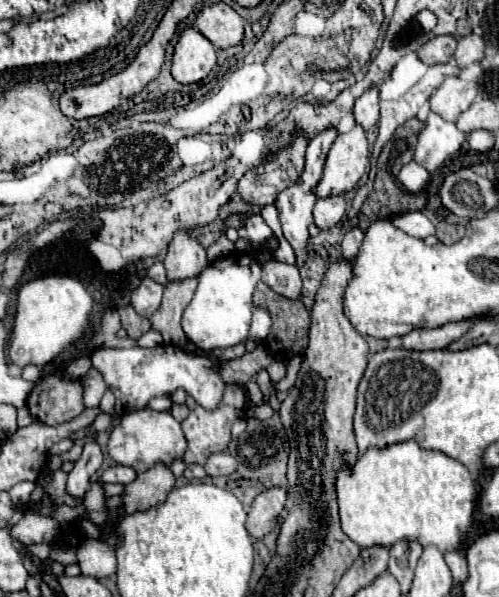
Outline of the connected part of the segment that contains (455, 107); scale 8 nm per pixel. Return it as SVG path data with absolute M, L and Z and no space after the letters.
M450 76L442 82L442 86L430 96L430 108L444 120L456 122L458 116L470 108L476 98L476 84L462 80L458 76Z

